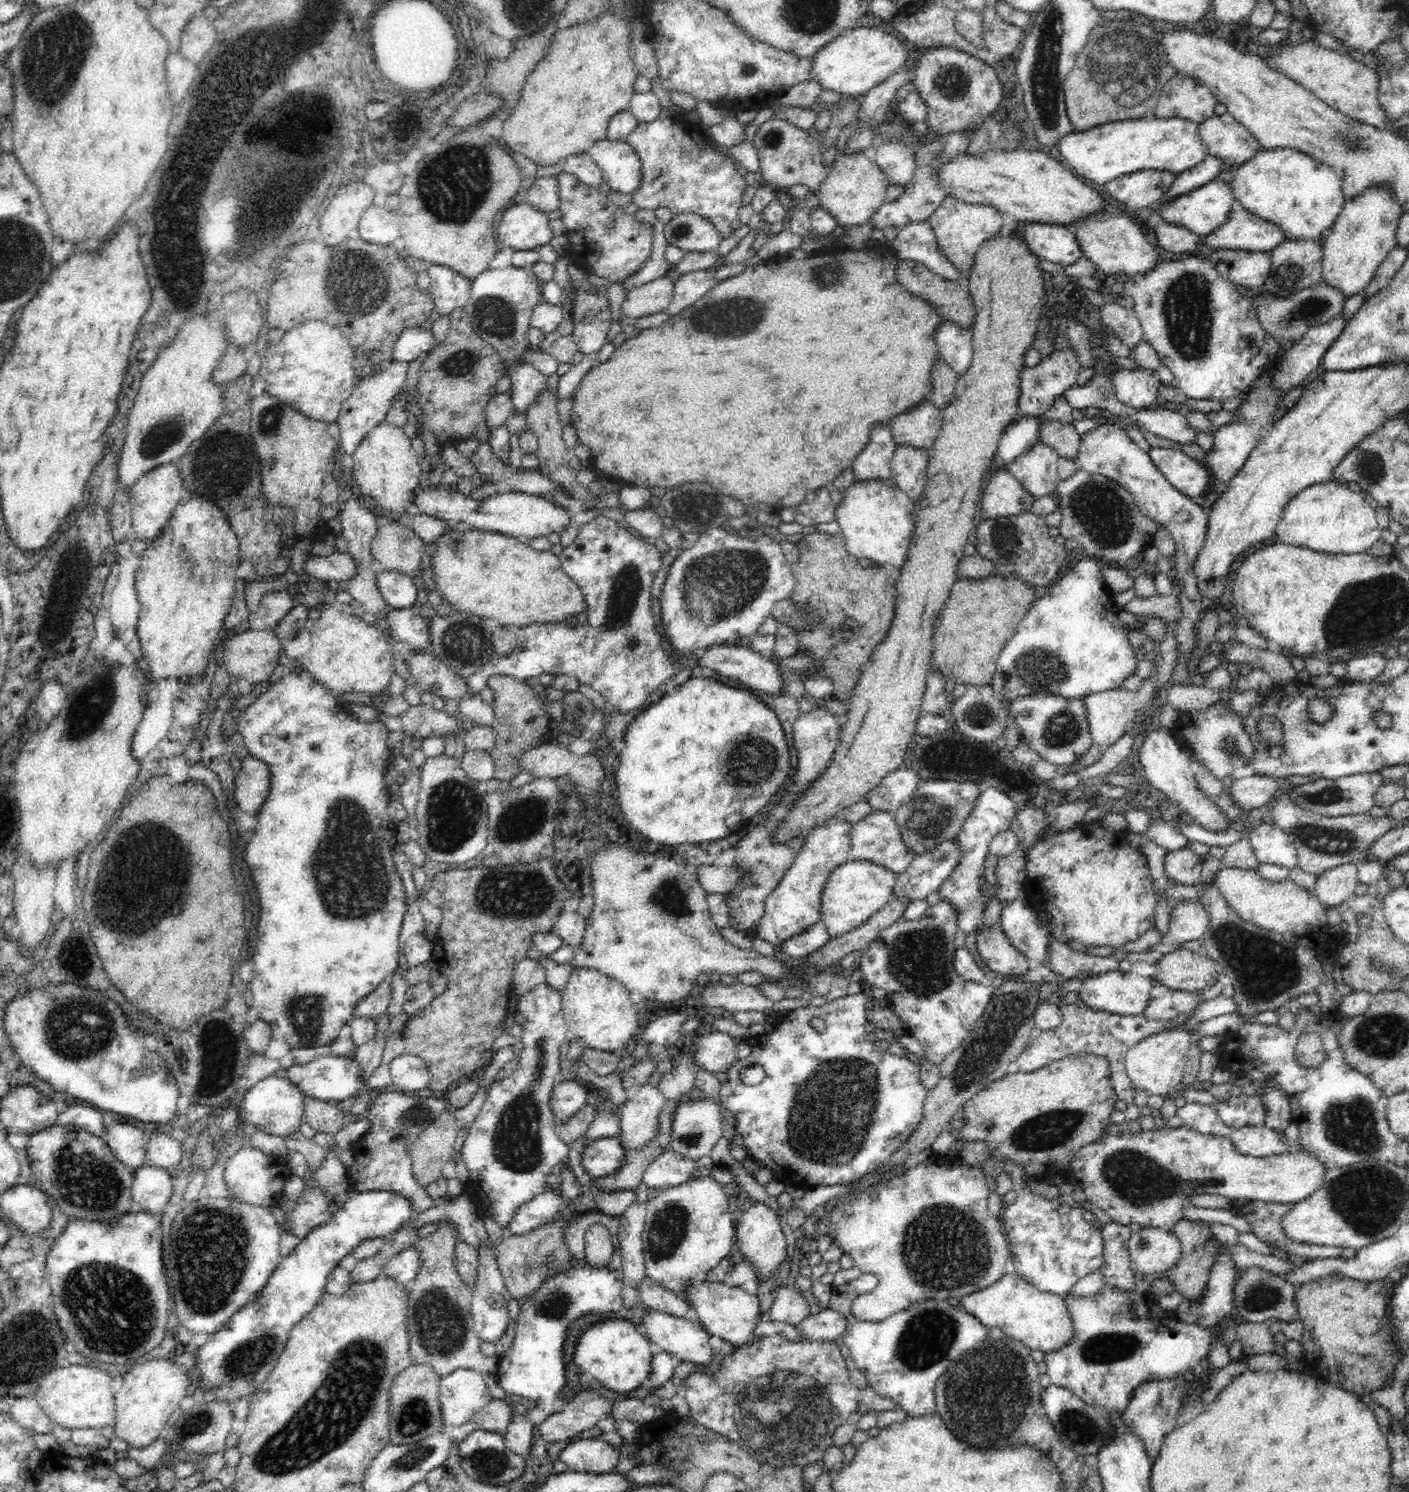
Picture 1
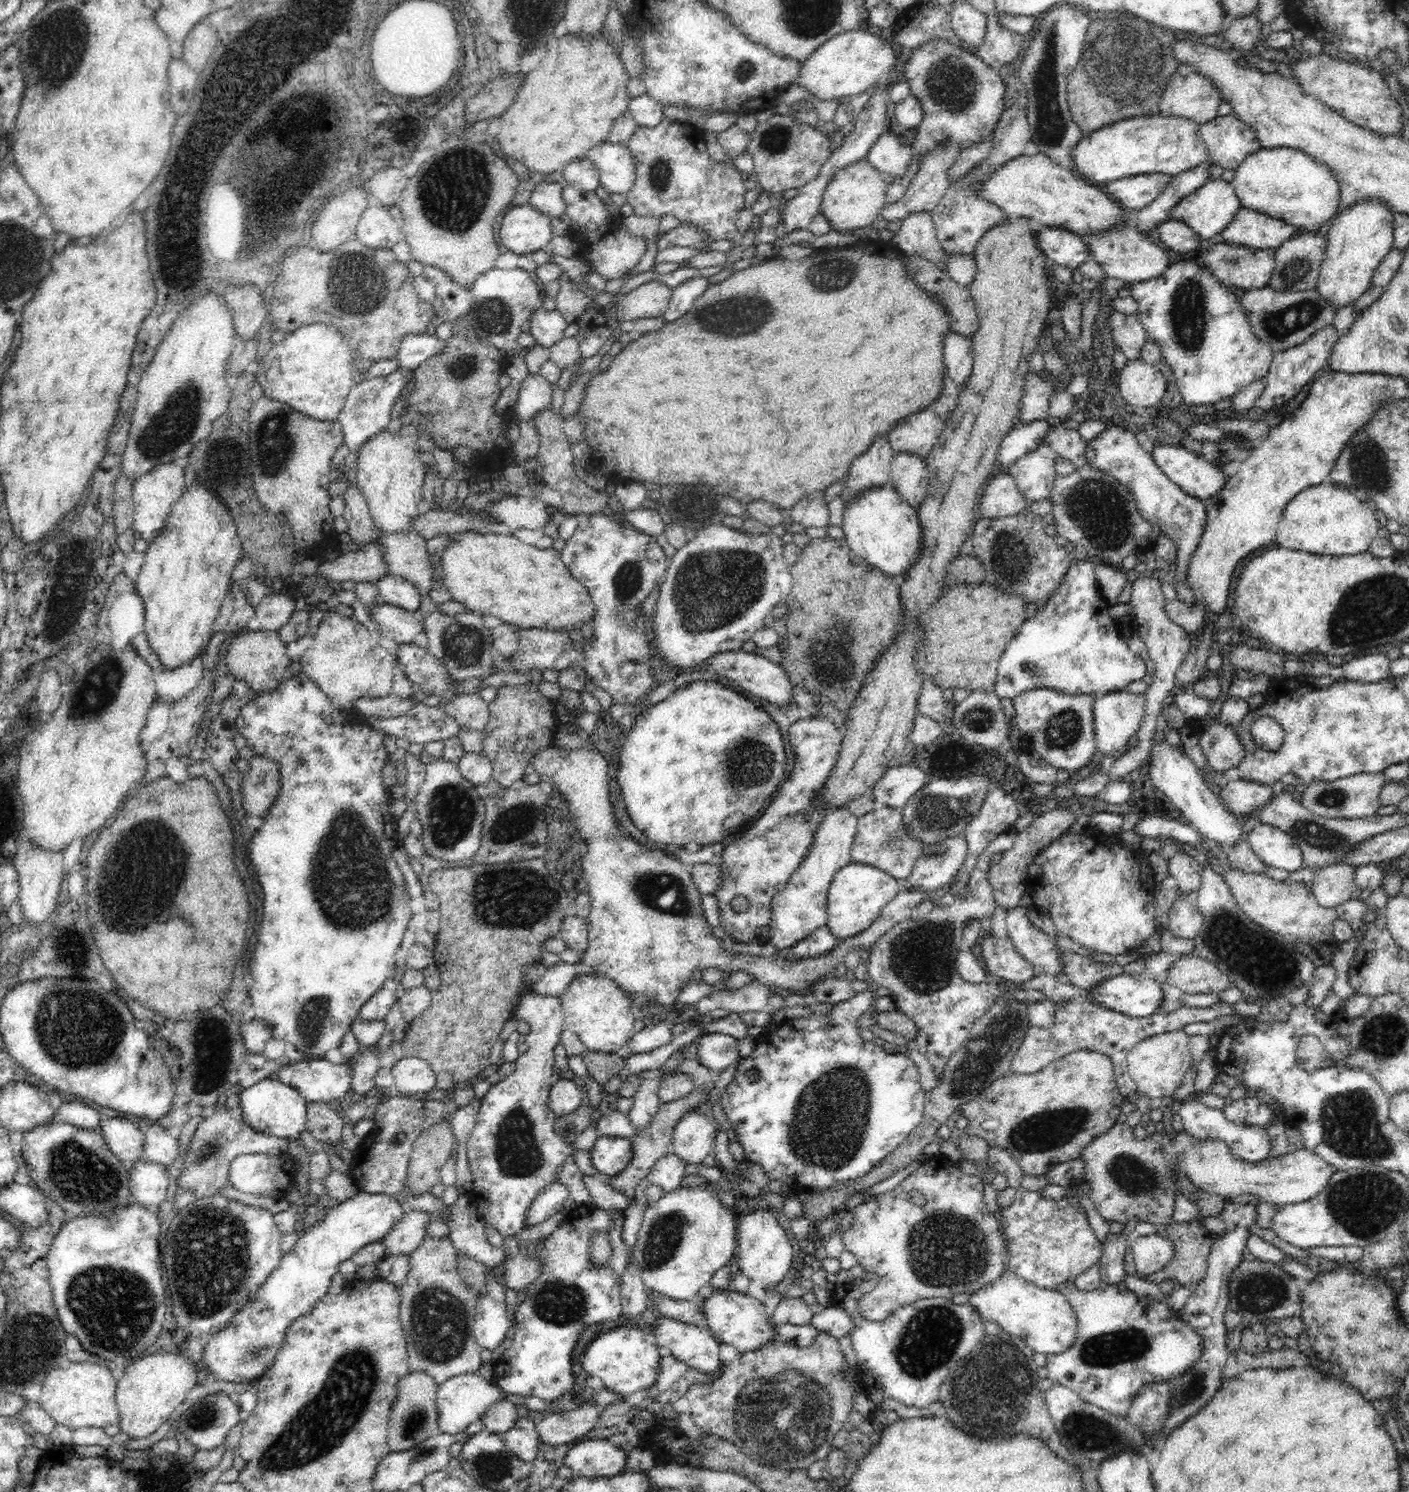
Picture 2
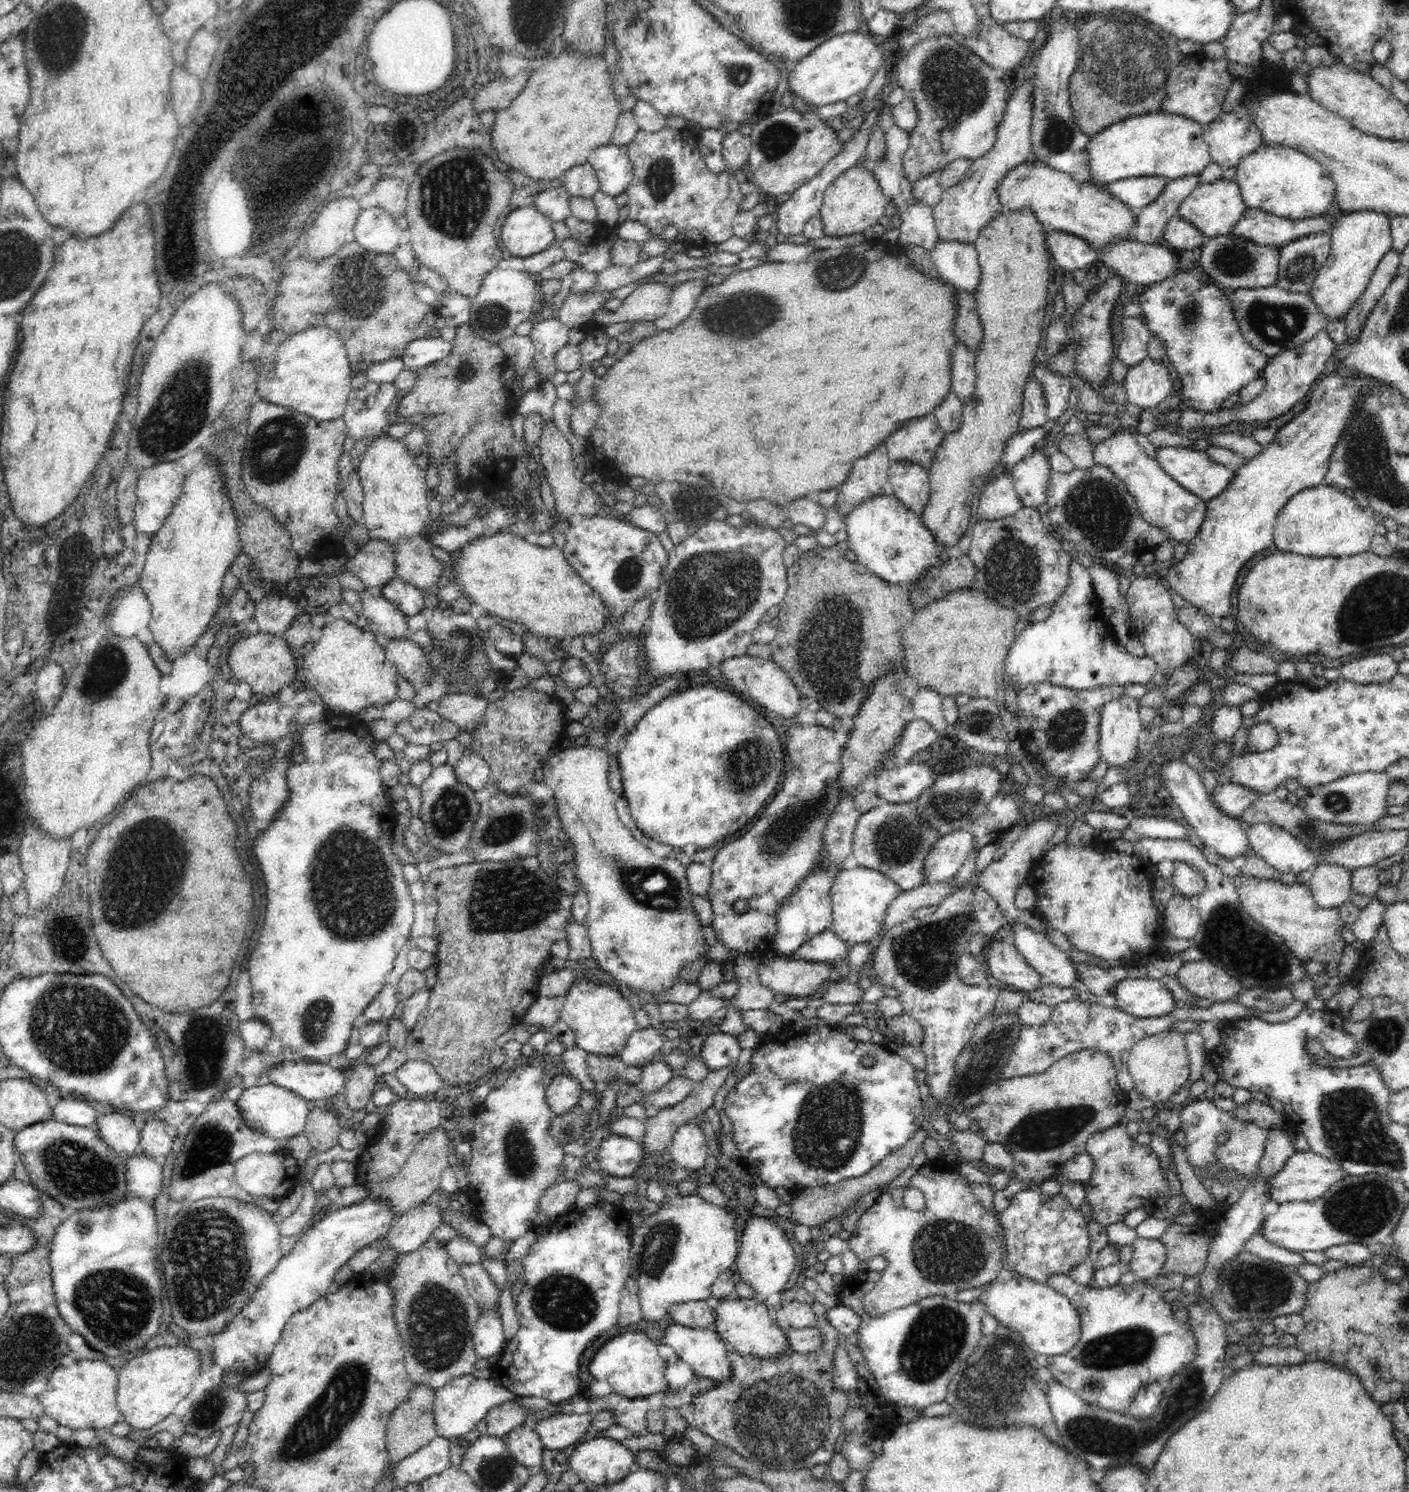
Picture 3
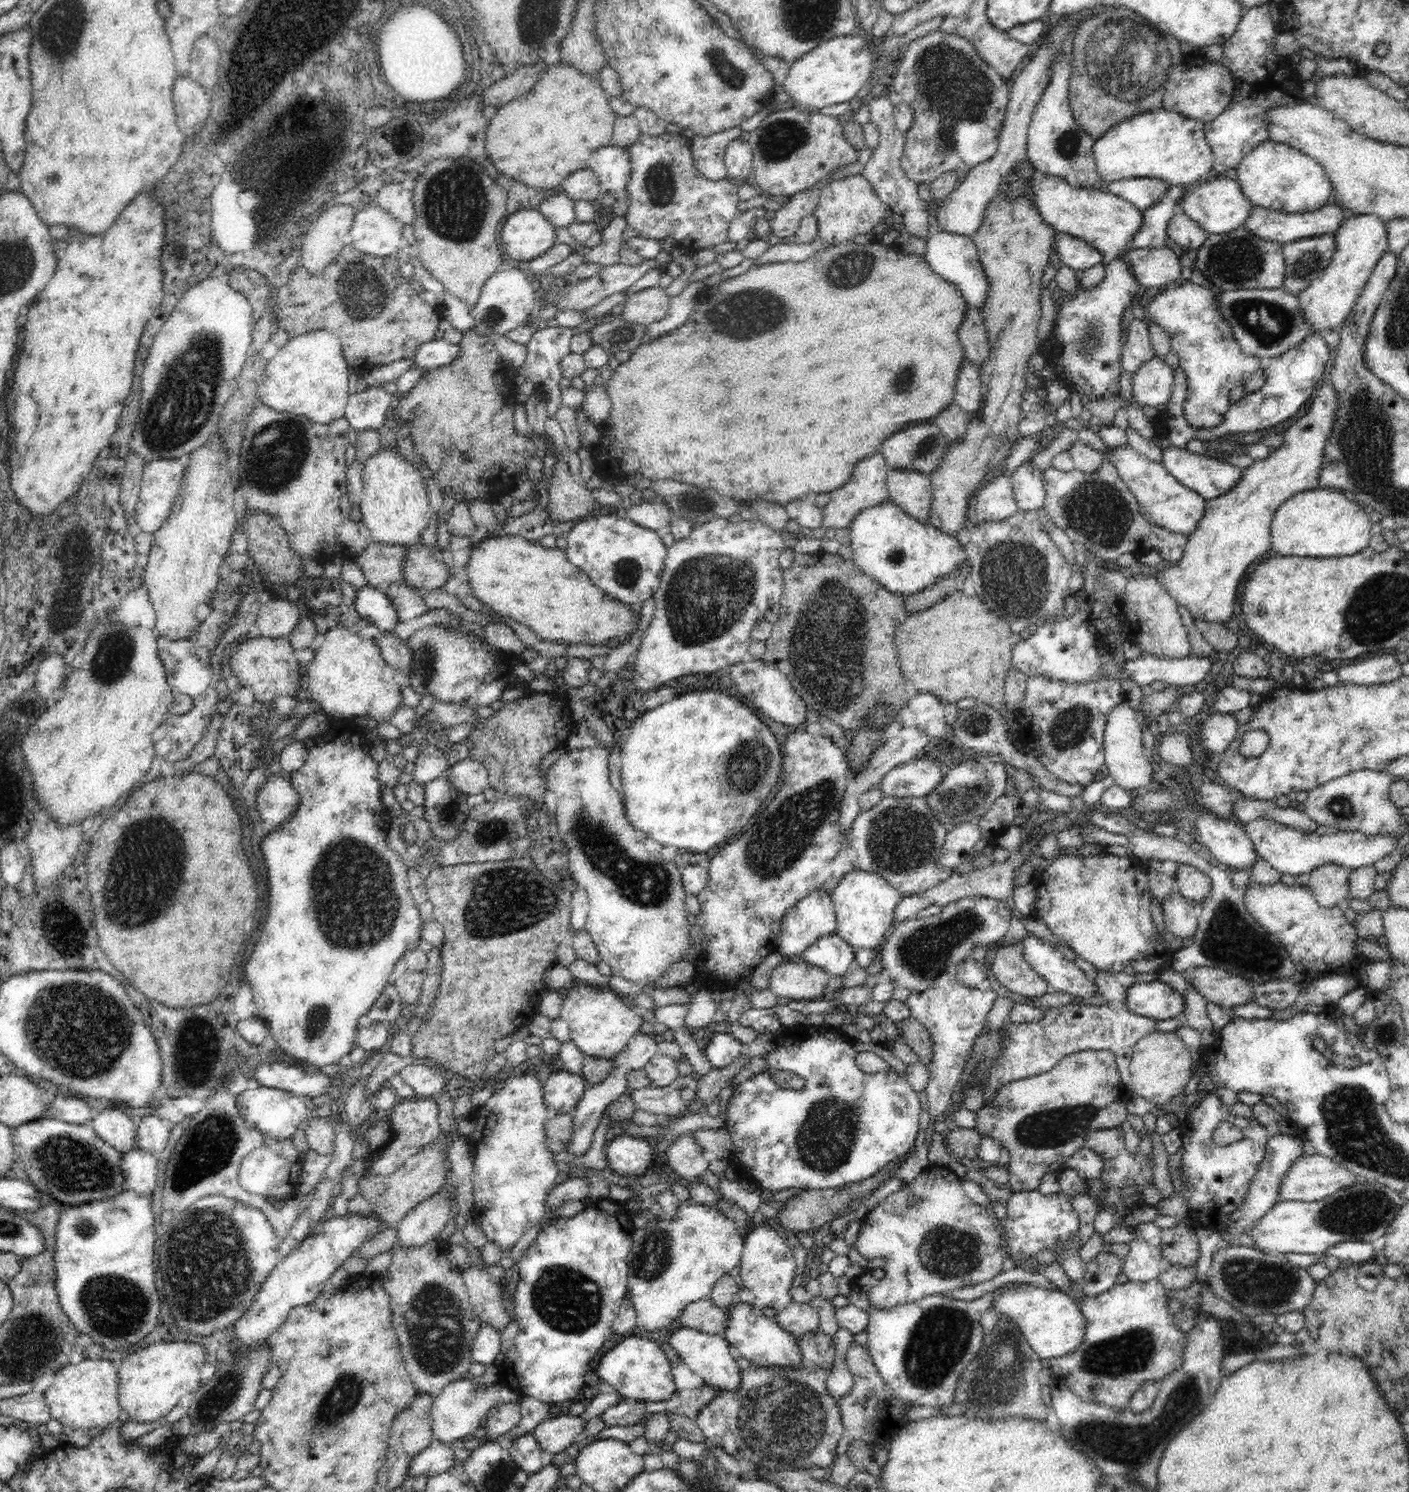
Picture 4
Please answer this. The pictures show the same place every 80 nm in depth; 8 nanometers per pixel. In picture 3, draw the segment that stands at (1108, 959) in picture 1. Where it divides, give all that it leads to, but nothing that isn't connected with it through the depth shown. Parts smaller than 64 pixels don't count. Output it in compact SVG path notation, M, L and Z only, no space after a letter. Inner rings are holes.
M1072 958L1069 961L1074 964L1078 973L1078 981L1086 984L1090 993L1096 996L1107 996L1114 994L1116 983L1128 978L1125 967L1100 968L1100 966L1087 966L1084 962L1076 962Z

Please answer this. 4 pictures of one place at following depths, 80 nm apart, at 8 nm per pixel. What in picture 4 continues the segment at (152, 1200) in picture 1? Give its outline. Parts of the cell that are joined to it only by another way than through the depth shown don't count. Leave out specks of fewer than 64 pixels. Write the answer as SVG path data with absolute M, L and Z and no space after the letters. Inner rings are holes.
M135 1147L120 1160L124 1188L139 1195L158 1186L158 1154Z

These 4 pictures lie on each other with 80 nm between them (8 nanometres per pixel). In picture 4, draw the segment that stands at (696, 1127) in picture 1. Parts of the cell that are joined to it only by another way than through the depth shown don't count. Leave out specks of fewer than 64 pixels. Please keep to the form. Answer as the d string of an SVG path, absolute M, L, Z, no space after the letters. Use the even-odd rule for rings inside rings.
M690 1132L671 1141L667 1156L668 1165L677 1175L678 1182L684 1184L698 1182L708 1169L710 1159Z

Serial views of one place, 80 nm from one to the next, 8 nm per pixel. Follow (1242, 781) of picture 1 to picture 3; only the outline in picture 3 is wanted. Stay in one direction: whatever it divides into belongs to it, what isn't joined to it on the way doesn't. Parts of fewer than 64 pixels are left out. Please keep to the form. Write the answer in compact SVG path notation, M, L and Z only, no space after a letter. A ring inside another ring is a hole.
M1232 782L1218 785L1210 792L1210 795L1212 795L1212 799L1214 799L1220 811L1235 819L1239 819L1240 814L1254 800L1263 798L1260 793Z

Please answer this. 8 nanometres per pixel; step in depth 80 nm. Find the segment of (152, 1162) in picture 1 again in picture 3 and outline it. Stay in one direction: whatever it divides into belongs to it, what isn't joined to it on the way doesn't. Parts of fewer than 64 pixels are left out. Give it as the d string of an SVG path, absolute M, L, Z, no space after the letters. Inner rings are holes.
M148 1120L146 1126L140 1132L140 1150L146 1155L161 1160L172 1150L174 1134L168 1132L168 1128L158 1120Z

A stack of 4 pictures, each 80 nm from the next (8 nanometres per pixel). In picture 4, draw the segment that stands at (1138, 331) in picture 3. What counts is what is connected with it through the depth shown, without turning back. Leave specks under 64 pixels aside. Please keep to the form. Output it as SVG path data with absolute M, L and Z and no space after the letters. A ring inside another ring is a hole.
M1133 319L1128 326L1126 342L1121 346L1120 362L1126 372L1132 373L1144 361L1154 358L1146 322Z

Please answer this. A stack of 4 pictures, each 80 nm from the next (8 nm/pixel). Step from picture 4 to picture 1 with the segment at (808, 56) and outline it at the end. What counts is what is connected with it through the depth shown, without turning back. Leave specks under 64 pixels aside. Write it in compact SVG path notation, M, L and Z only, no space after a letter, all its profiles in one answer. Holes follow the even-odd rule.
M870 26L857 27L852 29L850 34L844 37L837 37L826 44L812 57L813 68L811 71L811 82L816 82L822 89L834 90L843 97L856 97L865 95L869 90L878 86L880 82L887 80L892 74L899 72L908 60L908 46L896 36L884 32L882 28Z

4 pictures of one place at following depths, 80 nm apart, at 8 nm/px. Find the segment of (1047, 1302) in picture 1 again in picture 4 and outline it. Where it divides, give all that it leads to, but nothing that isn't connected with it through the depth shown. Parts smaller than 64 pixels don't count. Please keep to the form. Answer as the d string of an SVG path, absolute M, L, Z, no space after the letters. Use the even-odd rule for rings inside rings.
M1030 1283L1006 1285L999 1290L991 1306L996 1310L999 1317L1003 1316L1011 1320L1011 1322L1023 1332L1028 1344L1036 1351L1036 1354L1041 1359L1051 1359L1074 1352L1076 1348L1078 1348L1078 1345L1084 1340L1085 1320L1082 1311L1077 1305L1077 1302L1066 1293L1042 1288L1040 1286L1033 1286Z

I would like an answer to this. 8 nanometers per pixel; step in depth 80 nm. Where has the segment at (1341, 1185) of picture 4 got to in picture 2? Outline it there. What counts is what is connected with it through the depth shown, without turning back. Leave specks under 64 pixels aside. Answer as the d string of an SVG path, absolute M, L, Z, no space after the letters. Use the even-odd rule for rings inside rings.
M1114 1123L1104 1134L1091 1140L1079 1156L1084 1163L1084 1172L1079 1178L1080 1182L1076 1188L1090 1198L1102 1218L1108 1222L1114 1221L1125 1225L1132 1216L1136 1216L1138 1221L1149 1222L1155 1224L1157 1228L1161 1228L1162 1231L1166 1230L1167 1225L1172 1223L1174 1204L1176 1204L1178 1190L1180 1191L1174 1172L1184 1174L1184 1177L1188 1178L1196 1188L1210 1192L1210 1194L1218 1194L1227 1201L1236 1196L1251 1194L1265 1203L1272 1202L1284 1206L1298 1204L1319 1195L1328 1184L1332 1173L1338 1171L1320 1155L1304 1148L1293 1148L1284 1156L1268 1157L1252 1163L1252 1161L1244 1161L1240 1157L1232 1155L1232 1151L1228 1150L1228 1145L1220 1139L1196 1139L1188 1135L1185 1130L1176 1131L1171 1138L1163 1130L1138 1140L1138 1138L1134 1138L1132 1132L1133 1129L1130 1129L1127 1123Z

